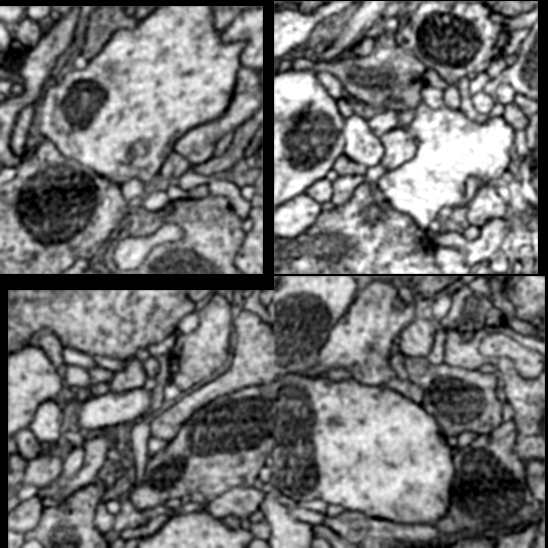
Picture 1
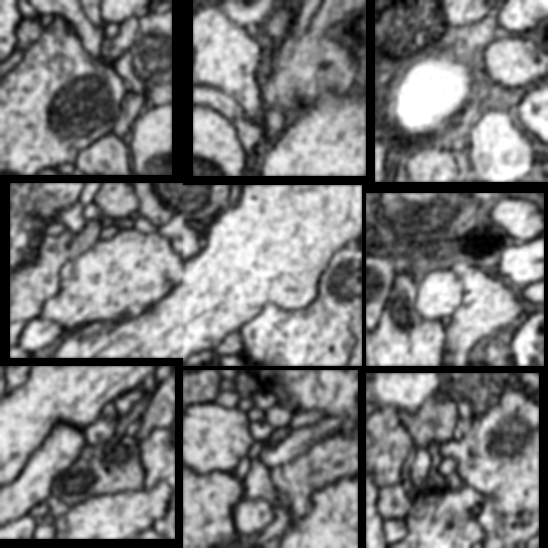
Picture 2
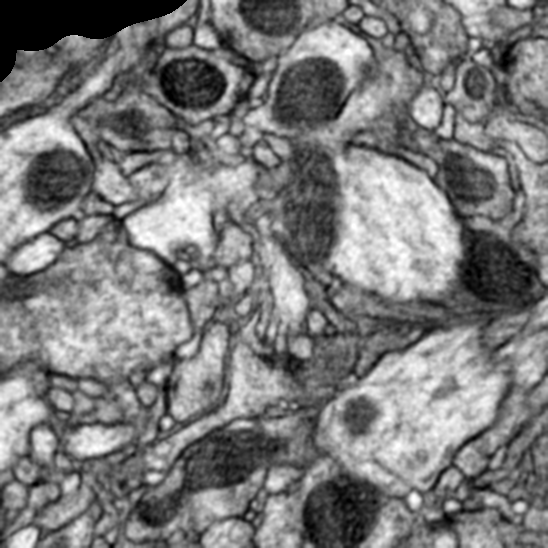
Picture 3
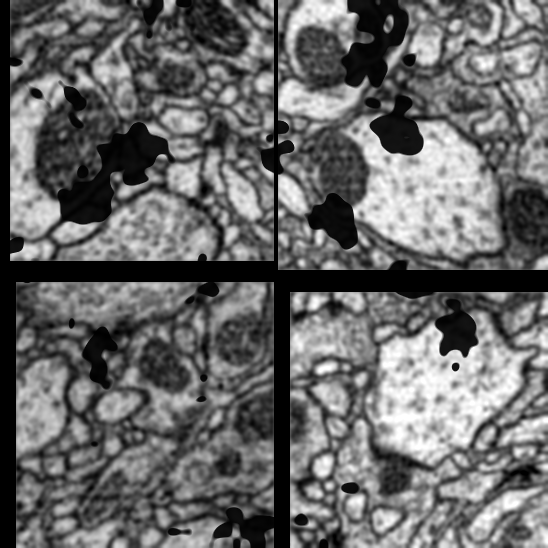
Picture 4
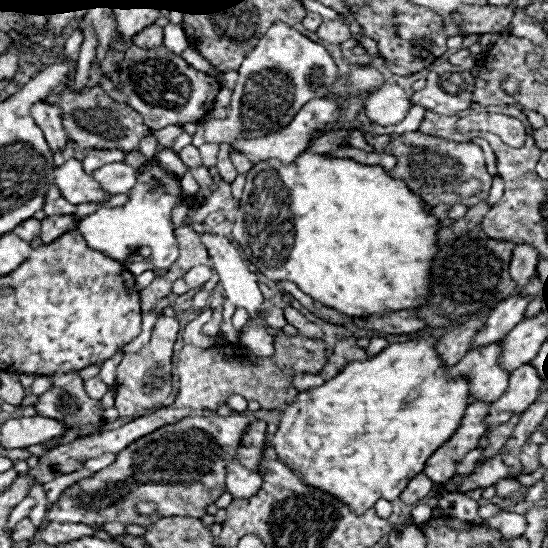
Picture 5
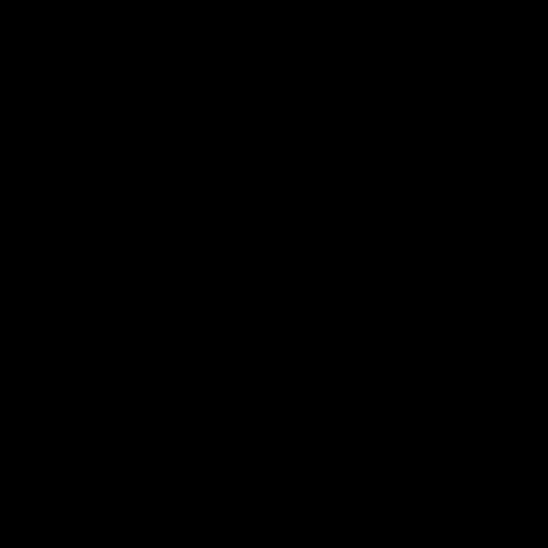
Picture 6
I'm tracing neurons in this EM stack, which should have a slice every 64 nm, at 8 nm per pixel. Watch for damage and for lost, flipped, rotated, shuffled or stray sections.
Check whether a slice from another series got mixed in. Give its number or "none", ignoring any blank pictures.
2

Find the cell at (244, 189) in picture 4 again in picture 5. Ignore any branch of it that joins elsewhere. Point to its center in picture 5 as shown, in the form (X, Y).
(145, 221)

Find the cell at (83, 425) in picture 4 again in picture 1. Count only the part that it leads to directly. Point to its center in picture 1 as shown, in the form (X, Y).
(30, 448)

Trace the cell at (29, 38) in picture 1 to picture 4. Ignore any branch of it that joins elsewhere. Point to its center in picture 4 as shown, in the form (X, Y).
(350, 296)

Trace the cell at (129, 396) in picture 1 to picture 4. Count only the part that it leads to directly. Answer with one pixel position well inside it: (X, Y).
(113, 408)

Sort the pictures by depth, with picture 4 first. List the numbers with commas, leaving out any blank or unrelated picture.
4, 5, 3, 1

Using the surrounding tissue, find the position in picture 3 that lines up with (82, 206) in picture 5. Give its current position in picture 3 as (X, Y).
(124, 207)

